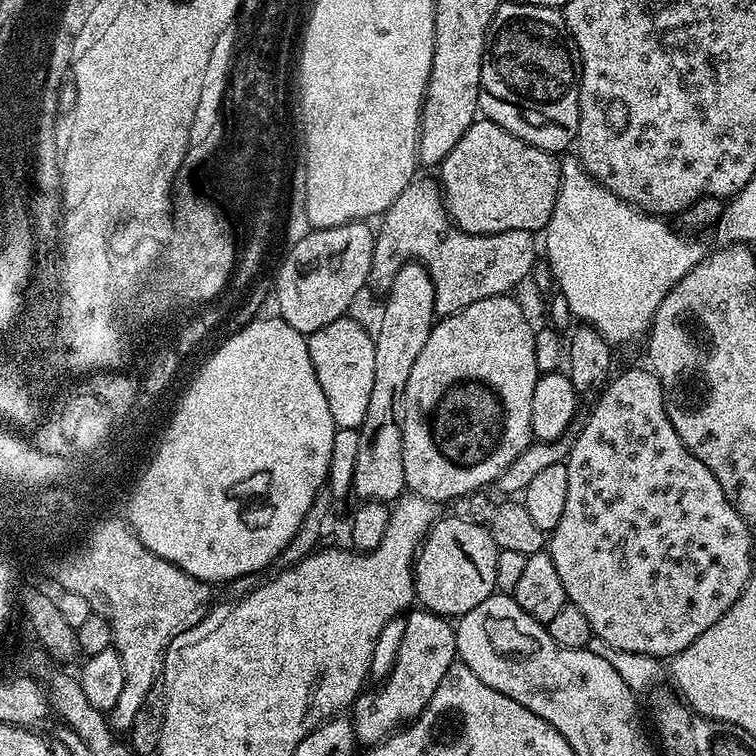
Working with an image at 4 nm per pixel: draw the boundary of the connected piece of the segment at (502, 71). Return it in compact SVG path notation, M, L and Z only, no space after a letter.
M502 2L497 6L494 18L488 24L488 37L484 43L478 108L487 119L522 138L522 142L530 146L538 146L553 154L573 147L580 125L580 69L563 11L526 6L523 2Z

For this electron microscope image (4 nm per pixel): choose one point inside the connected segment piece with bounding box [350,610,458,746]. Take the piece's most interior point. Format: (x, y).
(427, 649)

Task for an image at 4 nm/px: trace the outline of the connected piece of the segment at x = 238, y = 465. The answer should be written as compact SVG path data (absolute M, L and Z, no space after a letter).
M252 318L244 324L247 332L236 336L232 343L224 347L219 356L212 360L204 369L203 375L196 382L195 387L184 400L183 408L168 432L164 446L156 457L154 464L139 473L138 479L132 485L132 493L128 496L128 516L126 523L132 532L140 539L142 546L181 568L186 574L204 581L209 586L215 586L219 580L231 582L240 576L260 574L268 563L279 561L280 551L294 538L306 510L314 502L314 498L326 484L328 467L330 466L330 450L334 450L334 434L337 427L330 416L329 403L322 392L318 377L314 372L314 365L310 360L305 333L294 330L285 320L271 318L262 321Z

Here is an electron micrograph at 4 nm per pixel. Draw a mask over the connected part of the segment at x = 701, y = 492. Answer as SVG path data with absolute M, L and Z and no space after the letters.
M647 367L628 368L620 377L618 376L595 397L596 405L593 406L588 421L581 426L576 441L574 439L571 441L566 461L568 465L566 507L562 510L562 519L558 522L558 526L550 533L546 551L552 557L554 567L558 569L558 578L562 578L562 586L568 595L567 603L578 606L578 610L586 614L586 622L590 622L593 636L602 638L610 646L614 646L617 652L637 652L643 656L671 658L686 650L686 646L690 646L690 642L694 642L698 634L706 634L706 630L710 630L710 626L714 626L714 622L718 622L718 618L722 618L722 614L726 614L726 610L730 610L730 606L738 602L754 570L753 529L748 521L743 520L738 514L738 510L734 510L722 486L718 486L718 478L714 478L708 467L685 446L682 438L678 438L666 414L662 386L653 372Z

